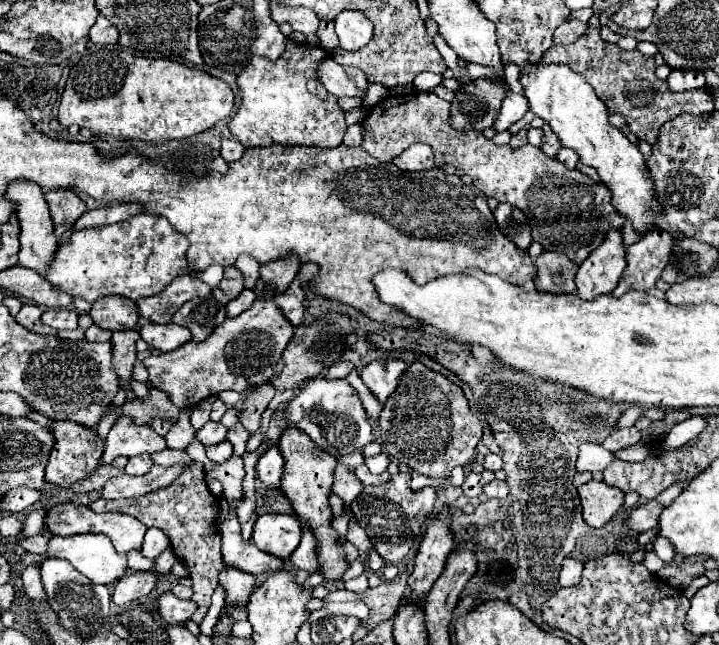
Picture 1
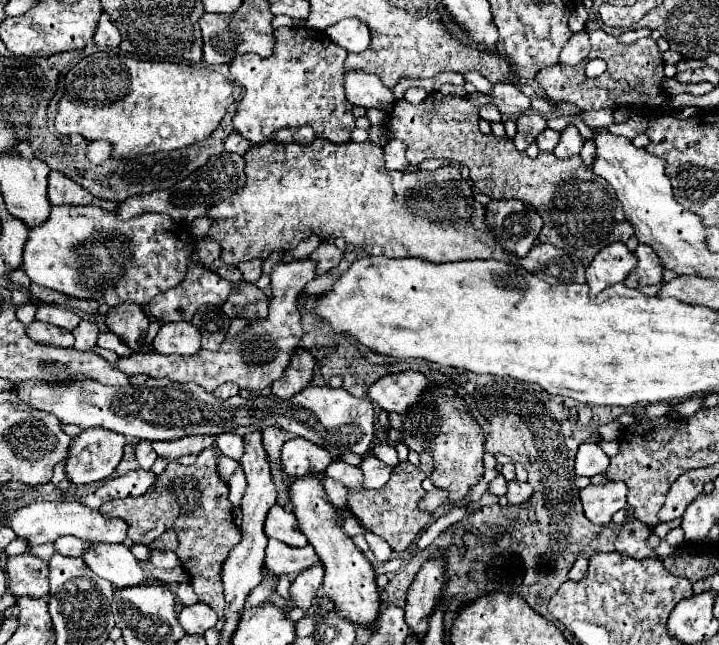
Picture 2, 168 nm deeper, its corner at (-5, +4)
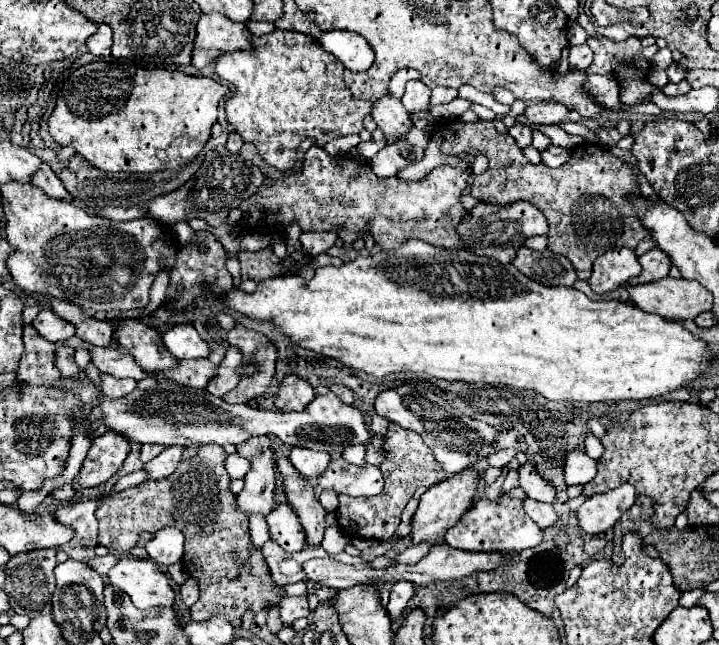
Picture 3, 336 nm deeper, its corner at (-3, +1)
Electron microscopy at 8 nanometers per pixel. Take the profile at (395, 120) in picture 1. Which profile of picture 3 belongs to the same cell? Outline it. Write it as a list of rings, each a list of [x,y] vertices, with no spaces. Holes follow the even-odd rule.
[[[447,120],[447,122],[439,122],[437,124],[437,132],[443,136],[445,140],[441,142],[441,152],[447,156],[459,156],[459,154],[467,154],[469,150],[477,150],[481,154],[485,154],[489,158],[489,168],[487,172],[483,172],[481,176],[473,178],[471,184],[471,196],[477,198],[479,202],[515,202],[515,200],[527,200],[531,204],[535,204],[543,216],[549,222],[549,234],[547,234],[547,248],[569,256],[569,260],[573,262],[577,276],[581,280],[587,280],[591,276],[591,266],[595,262],[597,256],[613,250],[615,246],[621,248],[631,248],[635,250],[639,240],[643,240],[647,236],[647,230],[641,226],[641,222],[637,220],[631,204],[625,200],[625,194],[629,192],[639,192],[637,190],[637,182],[635,176],[631,172],[631,166],[627,166],[623,160],[615,158],[607,148],[595,146],[595,144],[587,144],[587,146],[579,146],[577,150],[573,150],[569,162],[565,162],[561,168],[547,168],[545,164],[531,164],[521,148],[515,144],[515,140],[509,134],[499,134],[493,126],[493,122],[485,122],[481,120],[479,124],[467,124],[461,120]]]

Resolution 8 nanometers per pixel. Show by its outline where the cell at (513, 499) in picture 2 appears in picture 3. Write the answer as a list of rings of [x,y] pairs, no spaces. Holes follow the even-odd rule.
[[[525,498],[523,508],[525,508],[527,516],[537,522],[539,528],[549,528],[549,526],[553,526],[557,522],[557,514],[555,514],[553,506],[547,504],[547,502],[537,502],[537,500]]]

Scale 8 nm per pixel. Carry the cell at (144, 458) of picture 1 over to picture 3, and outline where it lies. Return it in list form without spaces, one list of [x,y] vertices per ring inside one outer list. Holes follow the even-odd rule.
[[[143,444],[141,446],[141,456],[139,456],[139,460],[143,462],[143,464],[147,464],[149,460],[153,460],[157,454],[161,454],[163,452],[163,446],[153,446],[153,444]]]

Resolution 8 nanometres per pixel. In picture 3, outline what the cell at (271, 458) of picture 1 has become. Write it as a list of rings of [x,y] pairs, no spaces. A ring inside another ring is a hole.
[[[291,448],[289,460],[301,476],[319,478],[321,472],[325,472],[325,468],[329,466],[331,456],[327,452],[313,452],[307,448]]]

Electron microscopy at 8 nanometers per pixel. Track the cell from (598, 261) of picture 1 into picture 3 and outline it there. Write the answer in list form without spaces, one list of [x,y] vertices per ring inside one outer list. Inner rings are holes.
[[[615,248],[595,260],[589,284],[595,294],[605,294],[625,284],[629,278],[639,276],[639,272],[641,264],[637,262],[635,252],[629,248]]]

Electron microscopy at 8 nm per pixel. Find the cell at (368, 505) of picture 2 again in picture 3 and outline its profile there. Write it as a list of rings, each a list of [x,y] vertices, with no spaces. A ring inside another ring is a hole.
[[[389,424],[387,430],[387,442],[383,444],[387,450],[387,458],[381,464],[381,472],[385,476],[385,488],[379,496],[373,498],[355,498],[355,496],[339,496],[339,508],[337,508],[337,520],[343,528],[343,532],[349,538],[371,538],[393,544],[397,540],[395,532],[401,522],[401,512],[405,504],[411,500],[415,490],[419,486],[433,486],[435,482],[443,480],[441,468],[437,468],[437,462],[433,460],[433,452],[429,452],[429,446],[417,436],[417,432],[409,432],[405,428],[397,428],[397,424]]]

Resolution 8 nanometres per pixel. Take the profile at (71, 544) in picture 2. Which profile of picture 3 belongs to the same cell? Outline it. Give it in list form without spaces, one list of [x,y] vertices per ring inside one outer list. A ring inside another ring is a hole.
[[[107,554],[107,556],[93,556],[93,560],[87,560],[87,566],[99,572],[101,576],[105,576],[115,562],[117,562],[117,554]]]

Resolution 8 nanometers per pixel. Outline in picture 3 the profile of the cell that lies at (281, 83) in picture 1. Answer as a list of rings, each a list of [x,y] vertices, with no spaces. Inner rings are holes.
[[[275,28],[269,34],[253,38],[253,44],[253,52],[231,52],[221,56],[215,62],[215,72],[219,78],[235,86],[235,96],[231,96],[225,104],[229,124],[233,124],[235,132],[245,142],[251,142],[271,166],[291,170],[295,166],[295,150],[307,136],[317,138],[317,144],[325,146],[333,138],[357,134],[363,128],[363,118],[369,114],[371,102],[353,98],[341,78],[345,68],[341,68],[341,64],[337,64],[337,60],[333,60],[333,56],[329,56],[317,40],[313,40],[313,36]]]

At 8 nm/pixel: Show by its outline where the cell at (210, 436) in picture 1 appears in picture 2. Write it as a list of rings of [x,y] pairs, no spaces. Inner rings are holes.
[[[197,435],[197,437],[183,437],[177,441],[167,441],[167,443],[153,443],[153,449],[157,451],[157,455],[165,461],[177,461],[189,453],[199,455],[203,449],[211,447],[215,443],[215,437],[207,437],[207,435]]]

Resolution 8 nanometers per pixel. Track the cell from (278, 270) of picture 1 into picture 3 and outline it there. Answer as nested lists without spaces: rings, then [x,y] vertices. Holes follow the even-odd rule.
[[[303,232],[301,234],[301,244],[303,244],[303,252],[307,256],[319,256],[323,254],[327,248],[331,248],[337,240],[335,232]]]

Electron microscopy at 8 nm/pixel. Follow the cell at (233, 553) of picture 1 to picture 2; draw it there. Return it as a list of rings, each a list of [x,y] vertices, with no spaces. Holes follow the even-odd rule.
[[[269,539],[269,545],[265,549],[265,565],[277,573],[277,575],[297,575],[313,565],[319,565],[319,557],[311,545],[303,549],[295,549],[289,545],[283,545],[281,541]]]

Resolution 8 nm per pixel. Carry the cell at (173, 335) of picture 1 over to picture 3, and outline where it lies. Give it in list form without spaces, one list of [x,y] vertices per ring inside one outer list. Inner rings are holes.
[[[191,324],[171,326],[167,332],[163,332],[163,344],[177,360],[209,356],[207,342],[201,340],[201,336]]]

